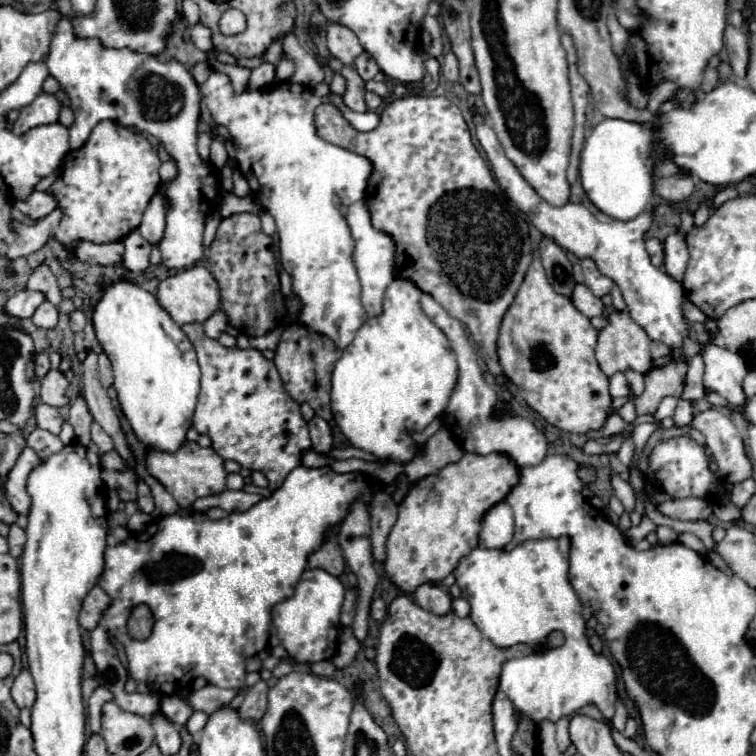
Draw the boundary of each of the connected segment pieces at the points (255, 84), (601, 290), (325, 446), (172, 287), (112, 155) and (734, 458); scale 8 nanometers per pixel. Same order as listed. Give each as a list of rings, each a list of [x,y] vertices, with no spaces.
[[[262,63],[260,67],[252,69],[252,77],[248,81],[248,87],[252,87],[252,91],[260,89],[260,87],[266,87],[274,81],[274,65],[272,63]]]
[[[584,259],[584,261],[580,261],[580,265],[582,265],[582,271],[584,271],[586,287],[588,287],[596,297],[604,297],[604,295],[608,295],[608,293],[612,291],[614,281],[608,279],[608,277],[604,277],[604,275],[598,271],[598,267],[596,267],[596,263],[594,263],[592,259]]]
[[[314,415],[308,421],[308,429],[310,429],[310,439],[312,439],[312,449],[318,453],[326,453],[332,449],[332,433],[330,433],[330,425],[320,419],[318,415]]]
[[[194,265],[190,269],[184,269],[176,275],[166,277],[164,281],[160,281],[158,285],[158,301],[164,307],[164,311],[178,323],[178,325],[186,325],[186,323],[204,323],[214,311],[220,309],[220,291],[218,291],[218,283],[212,277],[212,273],[202,267],[202,265]]]
[[[102,121],[90,133],[88,141],[68,155],[72,161],[62,159],[62,175],[48,189],[64,213],[54,239],[70,253],[80,239],[92,243],[124,239],[140,225],[148,201],[160,187],[158,169],[162,161],[158,153],[140,133],[116,121]]]
[[[708,409],[692,419],[692,427],[704,433],[706,445],[718,461],[718,477],[732,485],[752,477],[752,463],[746,457],[742,437],[726,415]]]

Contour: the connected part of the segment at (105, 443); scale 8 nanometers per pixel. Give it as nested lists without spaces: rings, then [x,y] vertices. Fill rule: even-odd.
[[[92,423],[92,441],[96,443],[96,447],[100,449],[100,453],[108,453],[114,449],[112,439],[102,431],[102,427],[98,423]]]

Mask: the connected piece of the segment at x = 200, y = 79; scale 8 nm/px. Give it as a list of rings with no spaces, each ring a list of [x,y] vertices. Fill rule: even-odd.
[[[202,61],[202,63],[196,63],[194,67],[192,67],[192,77],[196,79],[196,83],[198,85],[202,85],[204,83],[204,79],[208,79],[208,75],[212,73],[212,69],[210,69],[210,65],[206,63],[206,61]]]

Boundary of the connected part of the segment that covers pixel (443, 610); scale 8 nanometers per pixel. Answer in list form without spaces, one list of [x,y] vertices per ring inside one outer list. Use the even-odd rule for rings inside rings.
[[[420,585],[414,601],[424,607],[424,611],[432,611],[434,615],[448,615],[448,611],[452,611],[452,597],[440,585]]]

